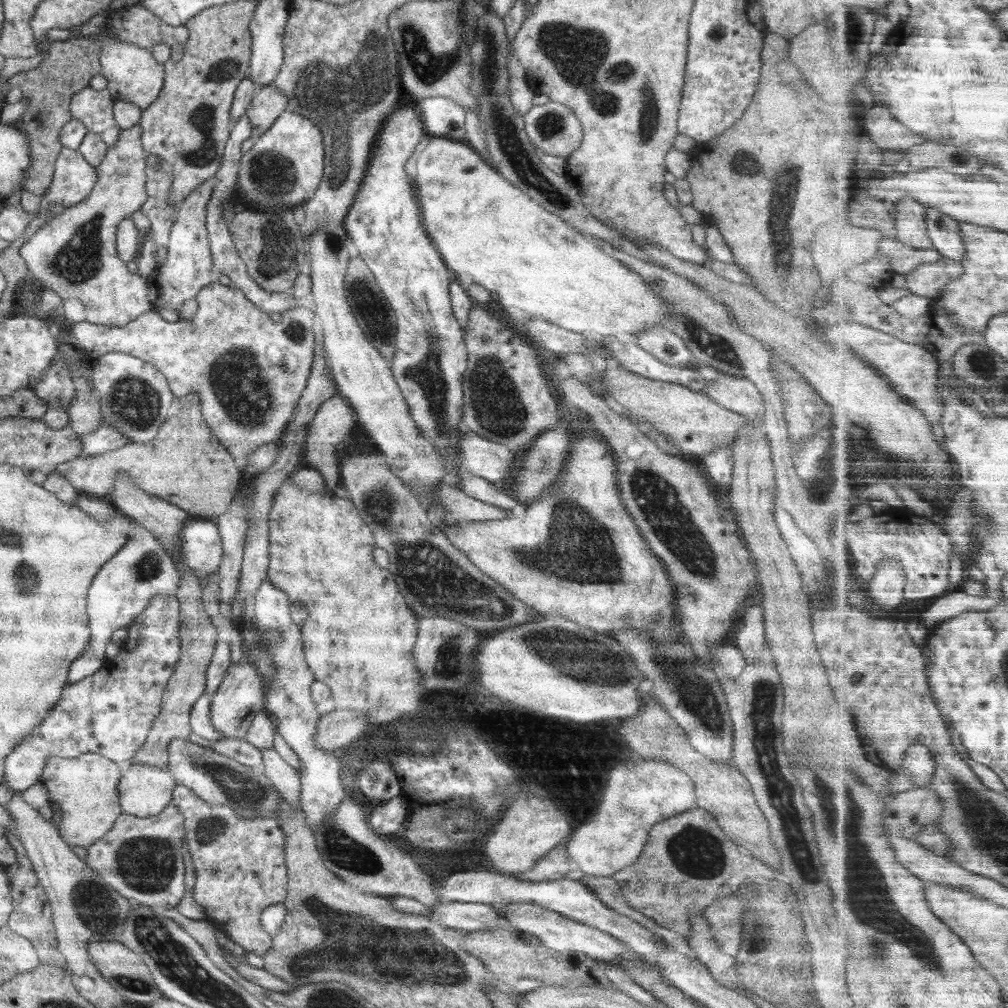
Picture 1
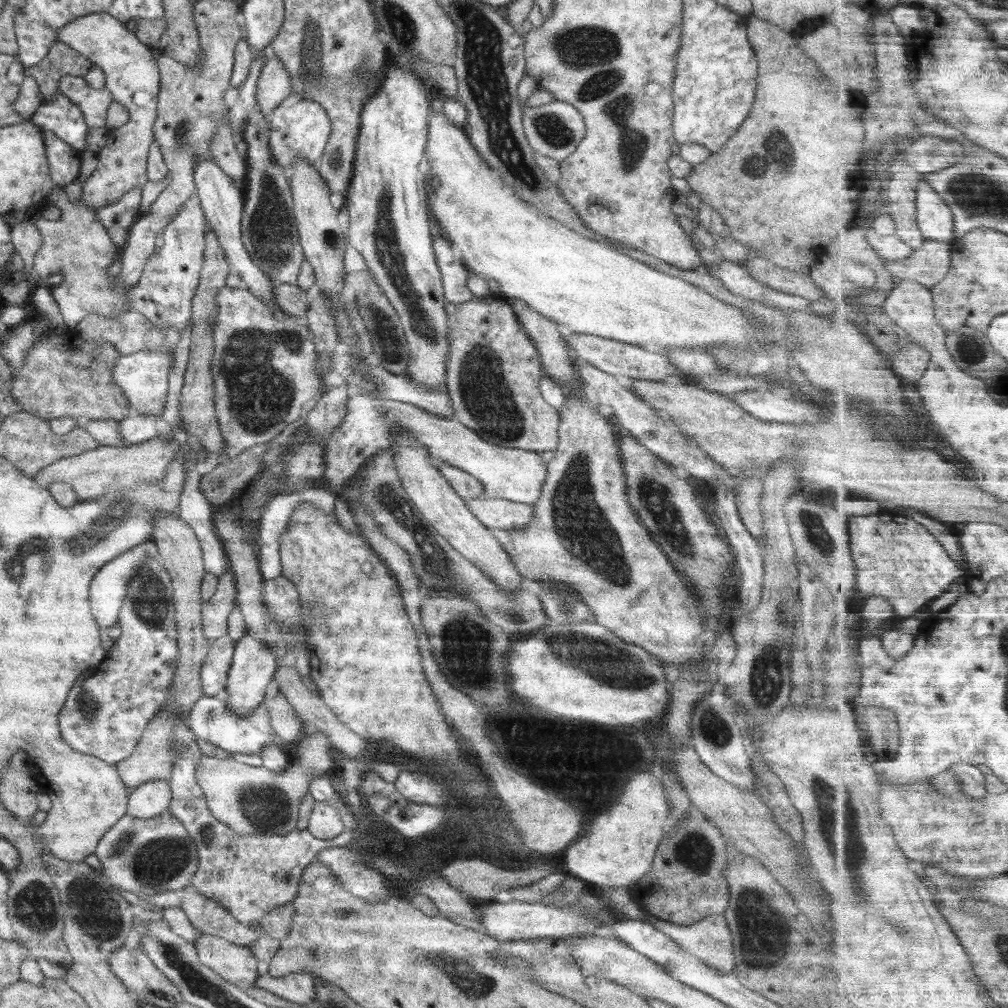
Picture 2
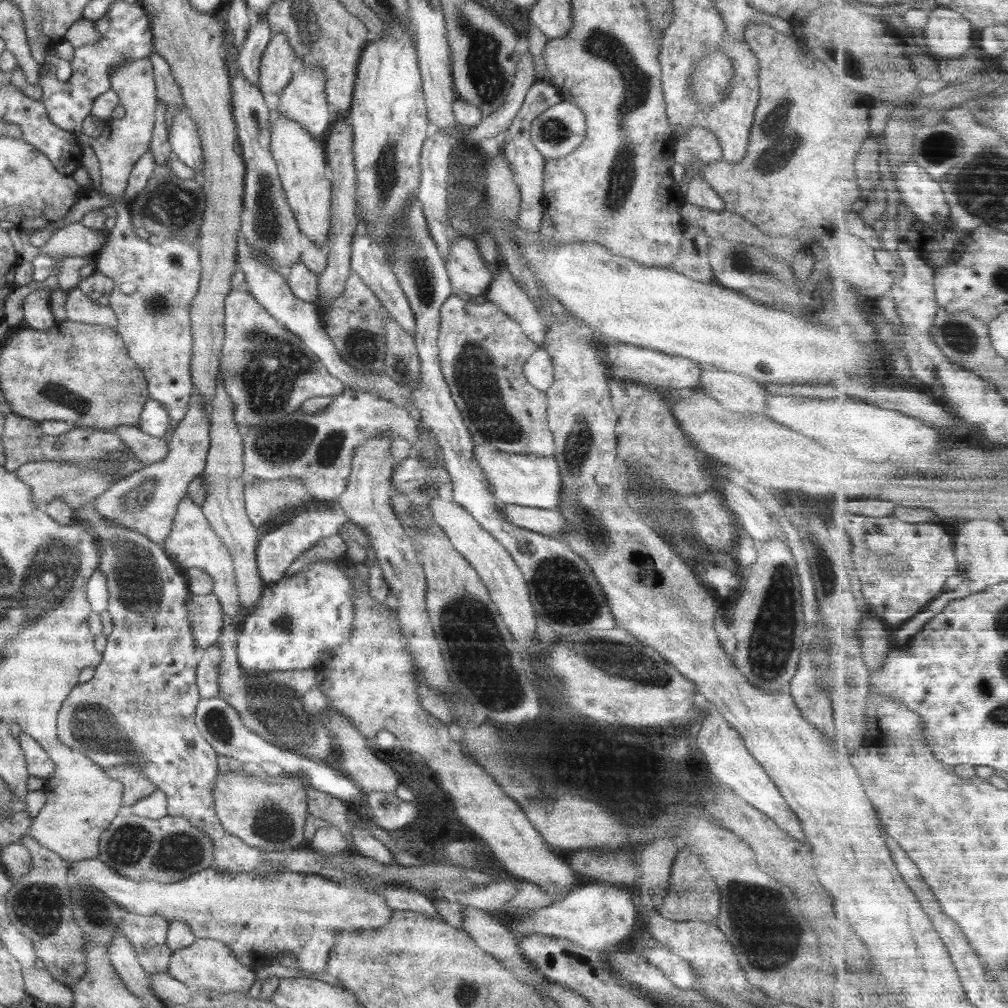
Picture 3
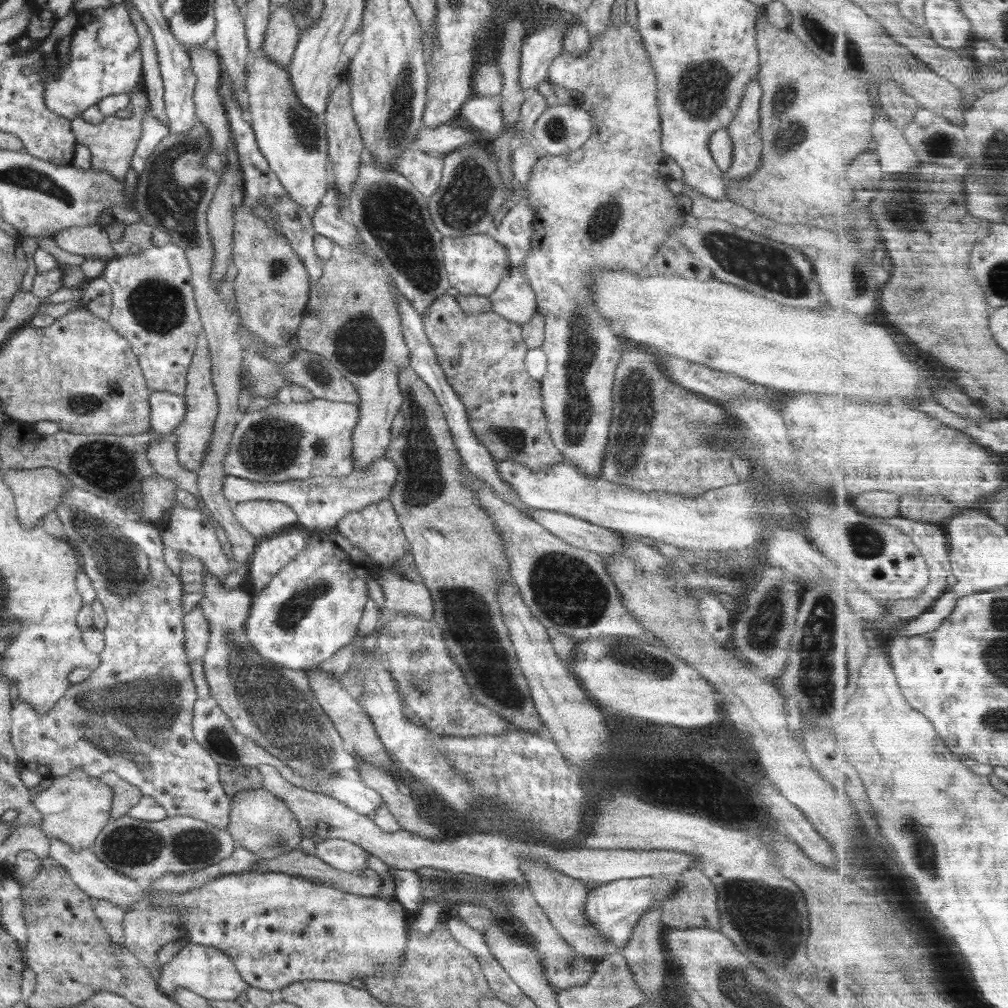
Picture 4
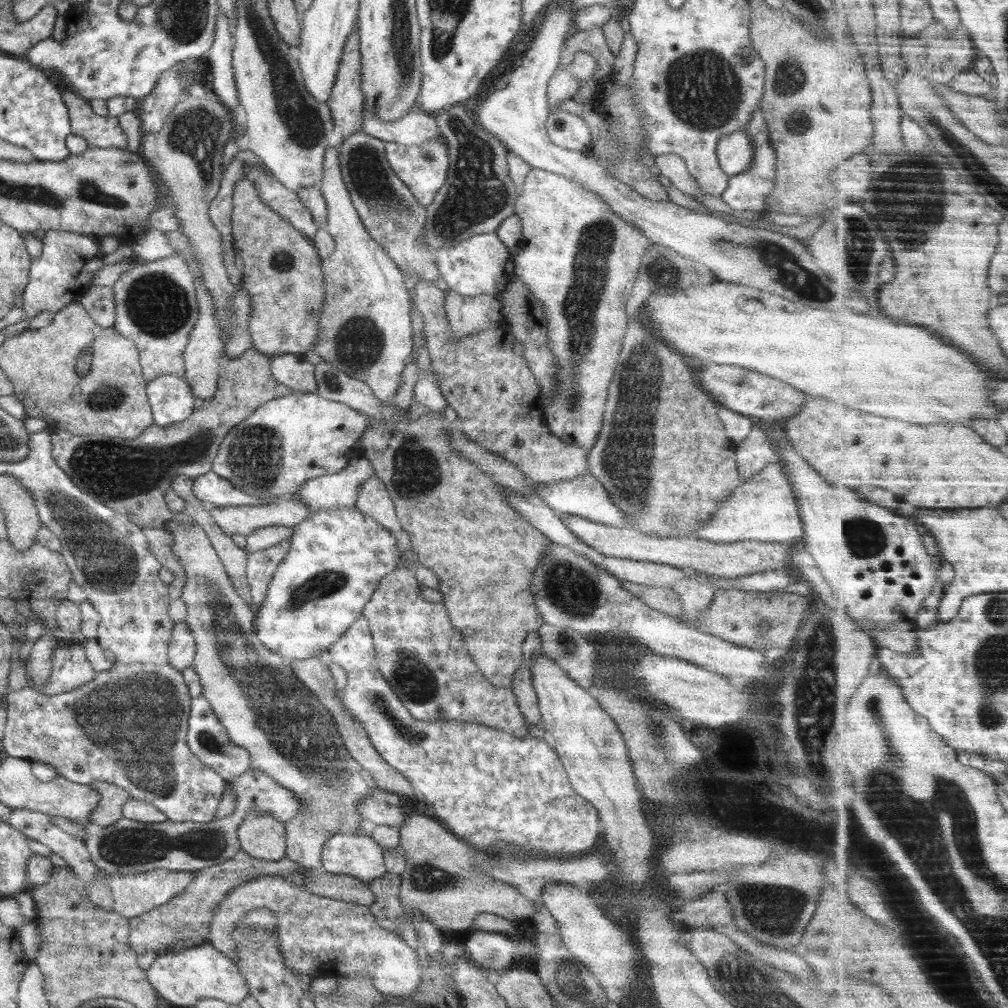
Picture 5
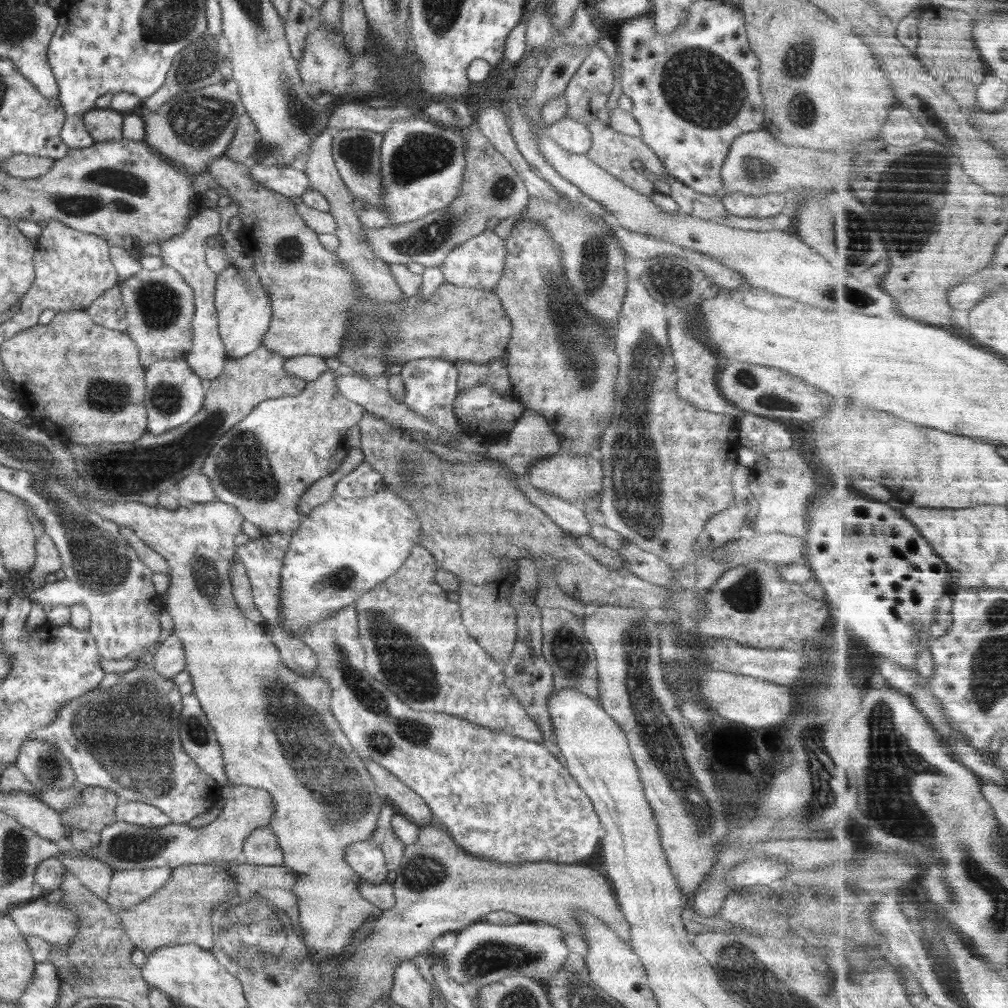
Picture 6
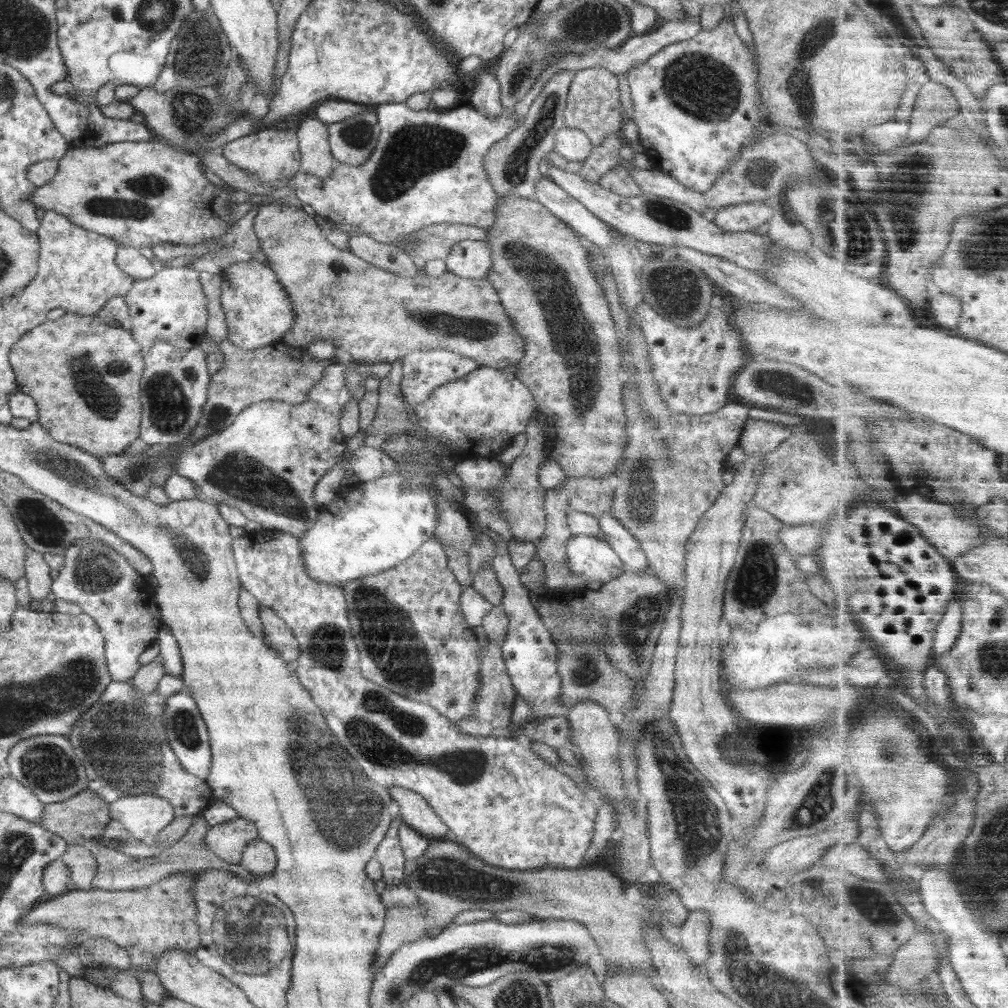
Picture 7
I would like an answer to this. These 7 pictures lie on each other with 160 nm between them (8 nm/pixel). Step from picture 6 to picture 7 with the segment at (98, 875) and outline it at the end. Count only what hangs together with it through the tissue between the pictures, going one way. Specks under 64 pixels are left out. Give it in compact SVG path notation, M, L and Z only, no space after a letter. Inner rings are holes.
M85 843L70 844L60 859L71 872L71 881L78 890L89 891L97 873L97 861L89 852Z

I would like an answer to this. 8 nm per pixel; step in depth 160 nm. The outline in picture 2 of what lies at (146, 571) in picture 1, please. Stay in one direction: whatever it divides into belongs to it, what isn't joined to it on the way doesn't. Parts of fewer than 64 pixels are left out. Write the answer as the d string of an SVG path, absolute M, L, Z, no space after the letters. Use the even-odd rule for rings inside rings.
M152 540L129 548L128 551L123 552L120 557L109 560L106 564L98 569L98 573L92 578L92 583L89 589L89 604L92 610L92 615L96 618L99 630L107 632L107 630L114 626L118 621L118 611L122 607L122 602L126 596L126 589L128 583L132 581L132 577L138 573L139 568L143 566L145 560L149 558L157 558L159 552L157 546Z

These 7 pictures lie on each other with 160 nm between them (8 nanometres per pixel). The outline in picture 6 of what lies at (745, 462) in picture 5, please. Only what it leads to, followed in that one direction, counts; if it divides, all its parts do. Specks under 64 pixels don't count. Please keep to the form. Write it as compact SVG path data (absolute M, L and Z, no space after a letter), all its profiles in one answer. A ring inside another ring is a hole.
M746 412L741 418L737 431L740 448L745 446L762 455L772 450L786 450L795 446L792 434L785 425L750 412Z

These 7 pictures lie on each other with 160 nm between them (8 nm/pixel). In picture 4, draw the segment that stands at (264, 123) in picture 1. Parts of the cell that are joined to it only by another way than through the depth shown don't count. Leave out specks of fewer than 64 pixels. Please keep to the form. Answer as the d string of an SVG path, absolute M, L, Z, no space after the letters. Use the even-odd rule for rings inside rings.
M286 5L277 6L269 16L261 52L265 52L276 64L288 67L300 39L301 32Z

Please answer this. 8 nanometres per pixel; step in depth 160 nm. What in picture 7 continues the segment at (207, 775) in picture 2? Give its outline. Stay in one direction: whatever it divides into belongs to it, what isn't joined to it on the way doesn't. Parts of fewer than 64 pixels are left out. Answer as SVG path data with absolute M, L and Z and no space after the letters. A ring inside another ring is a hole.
M258 838L251 840L245 846L240 865L251 875L262 878L274 873L277 857L270 843Z

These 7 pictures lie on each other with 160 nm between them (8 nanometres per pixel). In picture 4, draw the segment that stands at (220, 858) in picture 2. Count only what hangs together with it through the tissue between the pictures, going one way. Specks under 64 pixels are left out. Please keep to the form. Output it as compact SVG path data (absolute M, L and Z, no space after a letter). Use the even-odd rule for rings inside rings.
M70 484L69 486L65 486L65 495L54 512L63 524L63 532L66 540L79 554L81 560L80 571L90 577L92 588L96 592L96 598L100 600L106 618L108 618L106 626L102 631L105 638L105 648L99 654L101 660L100 666L91 671L89 678L82 683L70 684L65 695L58 700L57 705L54 705L48 713L44 713L44 717L38 717L38 713L34 711L34 707L18 697L16 706L10 712L12 714L10 742L12 742L22 768L51 778L67 775L69 772L74 772L74 770L83 770L97 779L104 773L115 773L127 783L138 787L142 795L153 798L162 808L165 808L168 817L191 816L198 819L203 825L213 826L214 828L227 828L231 799L224 791L224 781L220 782L220 774L218 773L219 764L208 754L206 749L203 749L196 742L193 735L192 716L194 703L197 699L197 688L191 675L191 666L187 661L186 653L184 653L184 625L182 619L185 616L184 610L182 610L182 596L184 593L182 592L179 577L174 576L170 572L164 560L163 542L157 526L129 518L124 509L106 500L105 497L99 497L97 493L88 492L88 490Z

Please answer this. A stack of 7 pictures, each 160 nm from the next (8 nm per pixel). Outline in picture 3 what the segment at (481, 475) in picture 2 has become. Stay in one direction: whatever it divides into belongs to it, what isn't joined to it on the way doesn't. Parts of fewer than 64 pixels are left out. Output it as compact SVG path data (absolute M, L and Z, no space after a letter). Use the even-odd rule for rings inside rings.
M346 387L316 414L298 410L285 419L260 426L247 426L243 437L243 461L247 478L258 480L298 479L319 500L335 502L345 491L356 447L365 440L389 434L409 443L419 440L420 431L404 405L387 401L370 392ZM476 444L475 459L488 479L492 492L499 502L532 508L555 509L559 503L561 478L552 456L521 455L496 450L490 445Z

